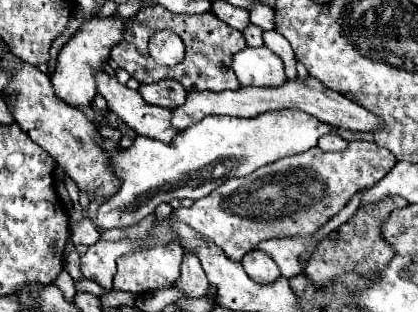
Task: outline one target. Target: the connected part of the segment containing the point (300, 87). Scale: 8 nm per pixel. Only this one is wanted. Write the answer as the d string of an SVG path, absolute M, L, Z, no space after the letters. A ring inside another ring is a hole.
M295 77L293 81L287 81L281 87L275 89L265 89L265 87L241 87L237 91L223 91L223 93L213 93L213 91L199 91L199 93L189 93L185 105L173 109L173 127L177 127L179 131L191 127L193 123L201 121L207 115L231 115L231 117L257 117L261 113L267 111L277 111L277 109L299 109L305 111L313 117L317 117L323 123L329 123L333 127L341 127L341 129L349 129L349 131L365 131L371 133L375 129L379 129L383 125L383 119L373 115L371 111L367 111L365 107L353 103L351 99L347 99L345 95L325 89L323 83L315 77L307 77L307 79L299 79Z

